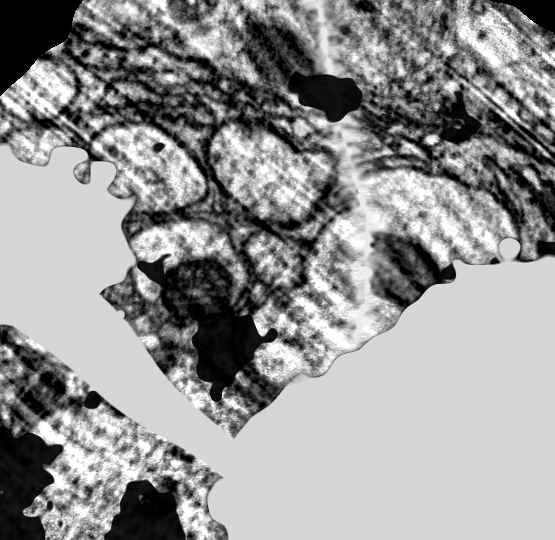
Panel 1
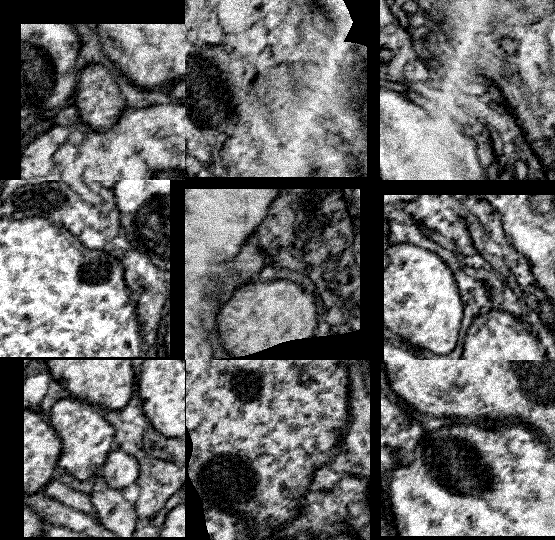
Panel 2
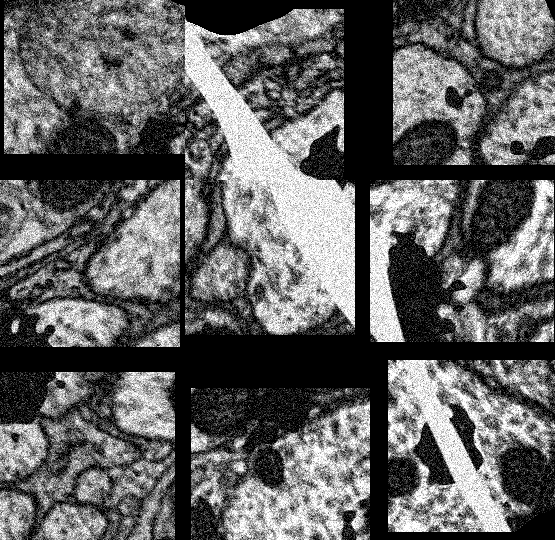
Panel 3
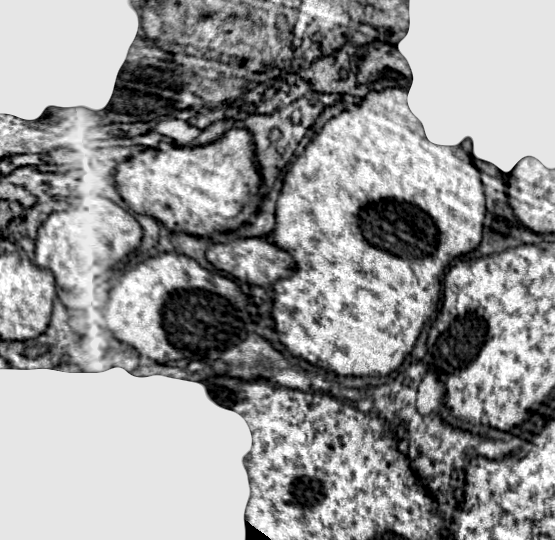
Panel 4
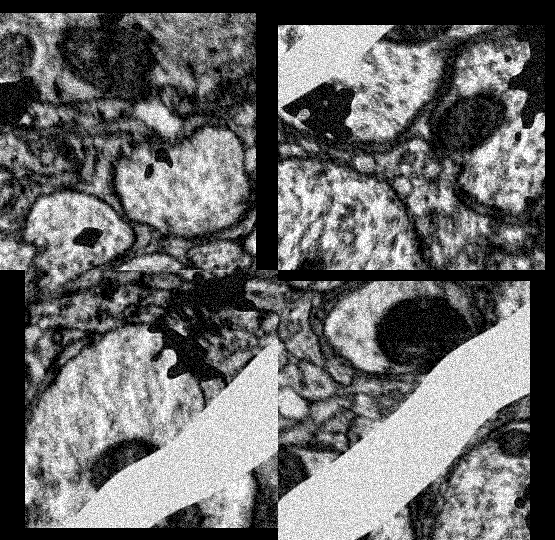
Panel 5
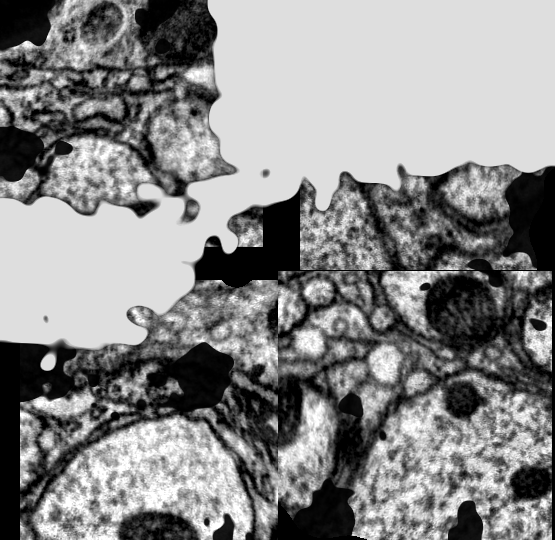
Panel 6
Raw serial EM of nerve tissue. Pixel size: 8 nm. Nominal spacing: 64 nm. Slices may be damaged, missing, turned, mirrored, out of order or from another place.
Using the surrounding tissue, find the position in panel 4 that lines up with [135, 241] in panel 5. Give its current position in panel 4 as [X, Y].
[144, 234]

